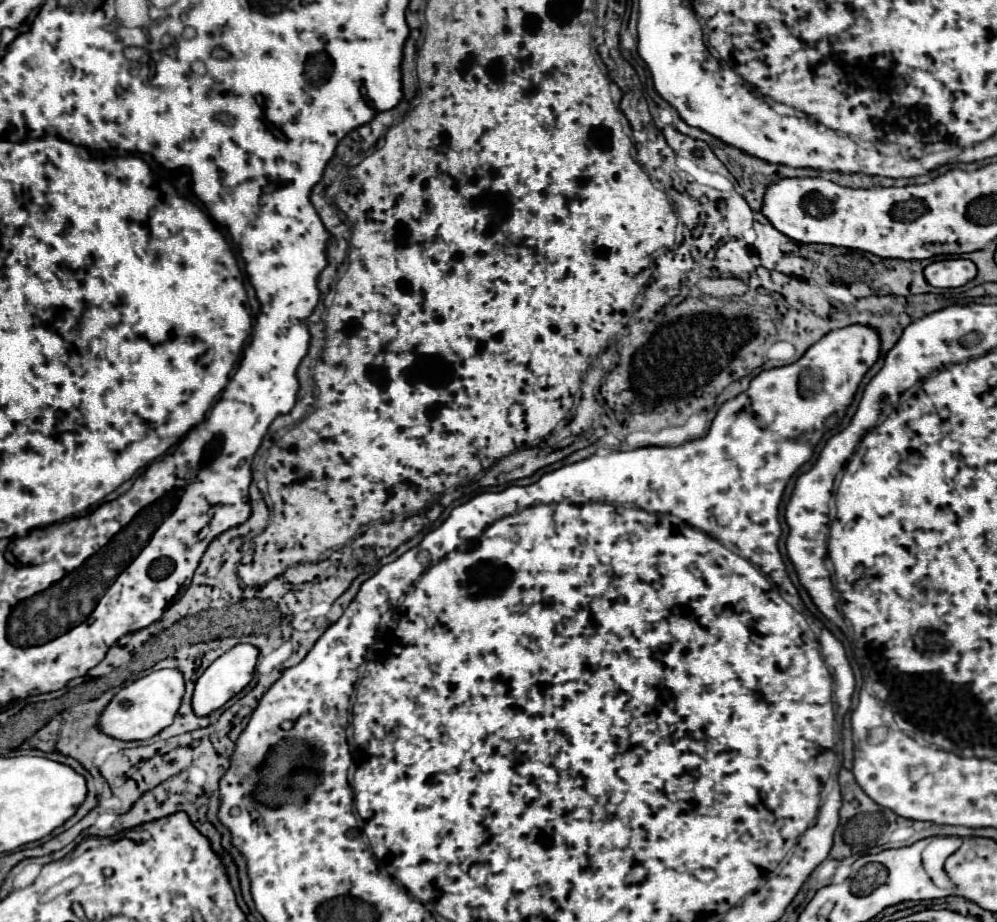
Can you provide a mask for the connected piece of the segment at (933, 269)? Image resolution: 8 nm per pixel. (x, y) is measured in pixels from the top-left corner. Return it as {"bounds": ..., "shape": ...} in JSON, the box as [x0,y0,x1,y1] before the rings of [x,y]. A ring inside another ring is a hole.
{"bounds":[925,258,977,288],"shape":[[[947,258],[935,260],[925,268],[925,280],[935,288],[957,288],[973,280],[977,268],[971,260],[965,258]]]}

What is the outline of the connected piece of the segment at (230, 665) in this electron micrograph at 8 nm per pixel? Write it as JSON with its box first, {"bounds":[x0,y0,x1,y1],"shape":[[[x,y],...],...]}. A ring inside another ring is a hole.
{"bounds":[193,644,259,716],"shape":[[[237,644],[229,652],[225,652],[223,656],[219,656],[203,672],[203,676],[195,684],[195,694],[193,694],[193,710],[195,710],[195,714],[207,716],[213,710],[221,708],[227,700],[231,700],[233,696],[237,696],[251,682],[257,656],[259,656],[259,648],[255,648],[253,644]]]}

